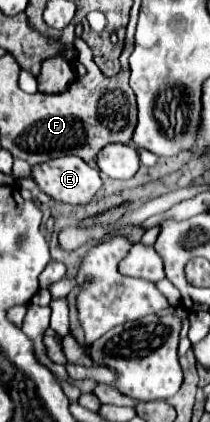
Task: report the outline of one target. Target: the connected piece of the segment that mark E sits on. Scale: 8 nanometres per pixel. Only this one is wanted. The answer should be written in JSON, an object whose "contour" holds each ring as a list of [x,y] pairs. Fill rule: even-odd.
{"contour":[[[73,155],[35,165],[31,177],[51,199],[71,205],[89,203],[101,189],[99,171]]]}

